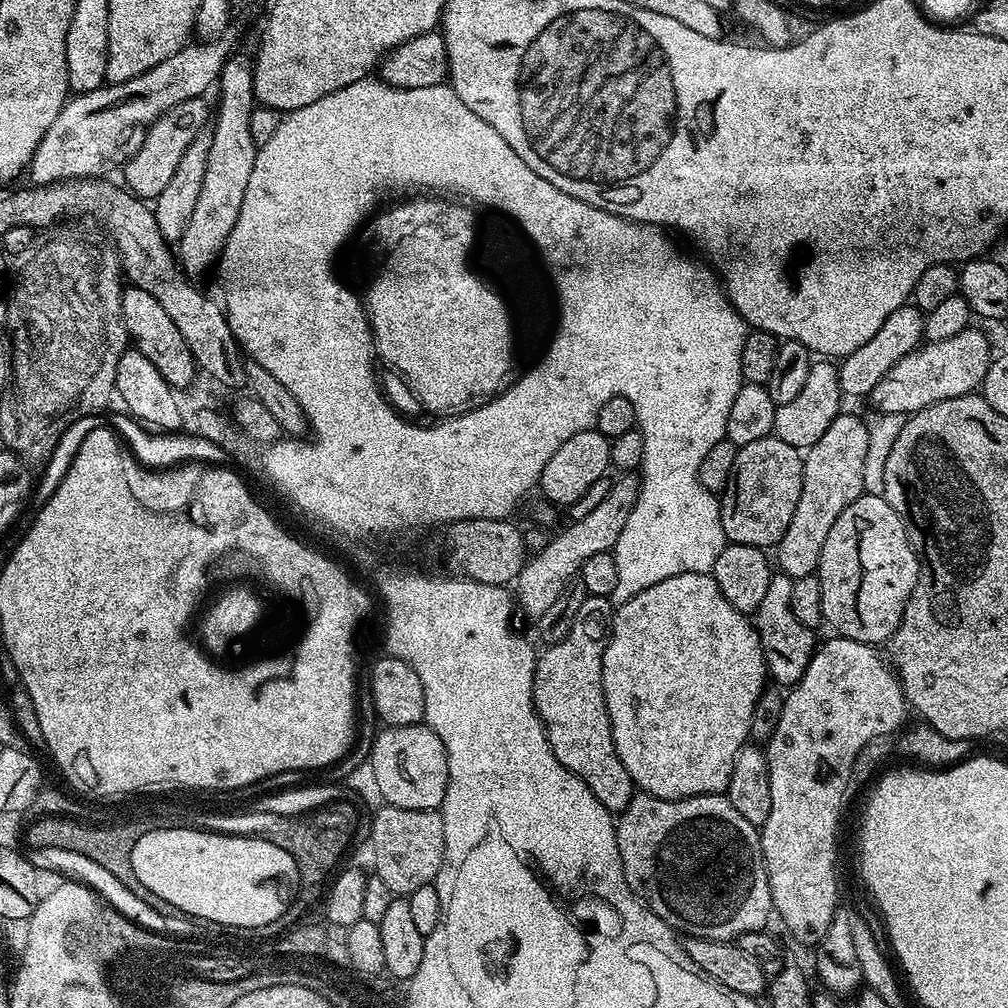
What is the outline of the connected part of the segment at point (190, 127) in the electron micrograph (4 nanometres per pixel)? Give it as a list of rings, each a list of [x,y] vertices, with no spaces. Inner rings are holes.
[[[204,96],[190,98],[174,106],[166,114],[162,114],[153,124],[147,125],[143,133],[144,141],[137,146],[136,153],[124,164],[123,183],[132,195],[148,202],[158,194],[162,194],[162,190],[166,190],[178,162],[182,162],[182,154],[186,154],[190,142],[194,142],[194,138],[198,138],[198,134],[205,131],[209,123],[210,104],[206,101]]]

